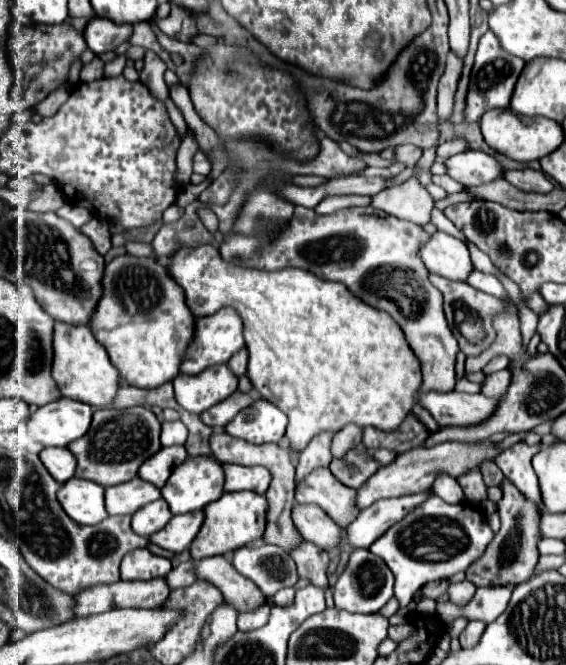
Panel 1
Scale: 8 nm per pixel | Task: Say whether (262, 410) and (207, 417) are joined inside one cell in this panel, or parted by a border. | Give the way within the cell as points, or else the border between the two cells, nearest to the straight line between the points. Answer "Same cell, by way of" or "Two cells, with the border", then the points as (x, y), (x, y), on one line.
Two cells, with the border (224, 429), (241, 410), (248, 408), (253, 403), (253, 396)

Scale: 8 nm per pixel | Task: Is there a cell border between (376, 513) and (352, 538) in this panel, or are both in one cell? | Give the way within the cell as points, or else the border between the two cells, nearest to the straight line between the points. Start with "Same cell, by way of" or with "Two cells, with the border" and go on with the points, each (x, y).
Same cell, by way of (367, 528)

